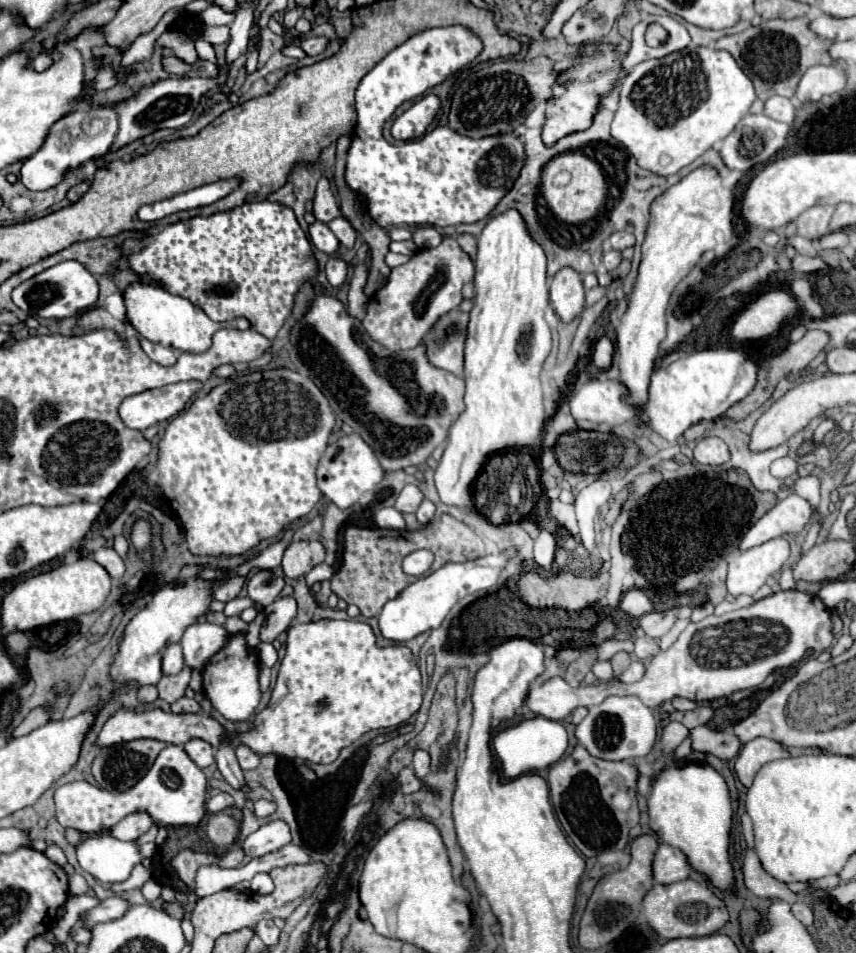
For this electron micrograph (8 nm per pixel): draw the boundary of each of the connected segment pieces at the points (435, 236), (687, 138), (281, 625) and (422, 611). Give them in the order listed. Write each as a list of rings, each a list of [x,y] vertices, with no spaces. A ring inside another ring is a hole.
[[[417,227],[413,231],[413,243],[423,249],[423,247],[435,247],[439,243],[439,233],[435,227]]]
[[[693,47],[675,51],[661,59],[649,59],[635,65],[623,83],[619,109],[611,123],[611,135],[635,155],[637,163],[657,175],[673,175],[679,169],[693,163],[717,141],[725,139],[739,119],[749,113],[755,101],[755,89],[751,79],[735,63],[733,55],[727,51],[717,51],[709,47]]]
[[[281,597],[275,603],[267,605],[265,609],[265,623],[261,627],[261,641],[275,641],[279,633],[283,633],[285,629],[289,629],[291,621],[297,615],[297,601],[293,597]]]
[[[515,549],[507,553],[499,553],[499,555],[485,555],[479,557],[475,561],[467,561],[467,563],[447,563],[443,565],[439,571],[431,573],[429,577],[423,577],[415,583],[411,583],[409,587],[405,587],[395,599],[391,599],[379,613],[379,629],[381,635],[389,641],[409,641],[429,629],[435,629],[443,623],[445,615],[443,609],[451,609],[461,597],[471,595],[475,591],[481,589],[489,589],[497,583],[497,577],[501,573],[501,569],[507,565],[507,559],[515,553]]]

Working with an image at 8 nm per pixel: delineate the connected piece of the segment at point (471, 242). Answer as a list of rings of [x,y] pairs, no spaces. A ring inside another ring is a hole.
[[[461,233],[457,235],[457,243],[463,247],[463,251],[467,251],[471,255],[471,259],[475,259],[475,247],[477,247],[477,241],[471,233]]]

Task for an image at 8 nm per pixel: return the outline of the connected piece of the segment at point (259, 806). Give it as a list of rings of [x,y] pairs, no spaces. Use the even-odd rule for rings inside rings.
[[[263,799],[255,801],[255,815],[257,815],[259,819],[267,819],[267,817],[271,817],[273,813],[275,813],[275,803],[273,803],[273,801],[263,801]]]

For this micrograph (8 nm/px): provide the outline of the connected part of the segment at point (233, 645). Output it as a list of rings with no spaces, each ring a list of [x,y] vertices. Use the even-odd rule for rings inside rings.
[[[245,633],[229,635],[225,647],[217,651],[203,667],[203,693],[211,705],[229,721],[247,721],[261,701],[259,689],[259,657],[253,647],[247,645]]]

